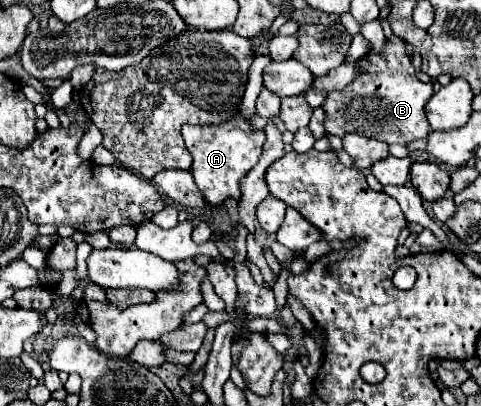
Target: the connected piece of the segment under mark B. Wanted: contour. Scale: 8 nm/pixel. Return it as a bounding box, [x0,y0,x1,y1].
[323,37,433,145]

